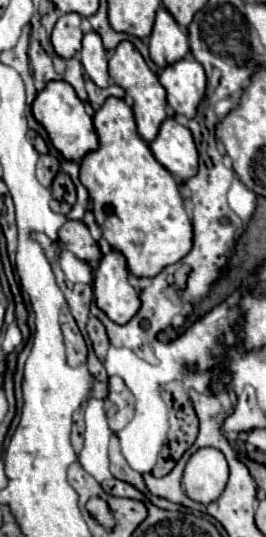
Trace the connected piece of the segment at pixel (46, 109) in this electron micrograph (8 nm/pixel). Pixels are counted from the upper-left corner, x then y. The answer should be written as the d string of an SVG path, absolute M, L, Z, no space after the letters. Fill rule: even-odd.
M49 81L45 89L41 89L31 105L33 117L41 123L49 135L51 145L67 159L67 161L81 161L89 151L99 147L99 139L93 127L93 119L85 111L85 105L77 97L75 89L67 85L67 81Z

